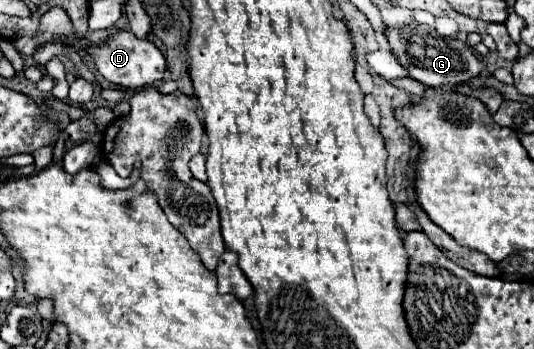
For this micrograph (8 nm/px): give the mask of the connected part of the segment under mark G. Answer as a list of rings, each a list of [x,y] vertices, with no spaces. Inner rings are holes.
[[[409,25],[403,29],[387,29],[387,39],[399,57],[399,63],[409,69],[409,77],[429,85],[429,87],[455,87],[471,77],[477,77],[483,63],[475,51],[459,39],[449,39],[437,35],[435,29],[427,25]]]

